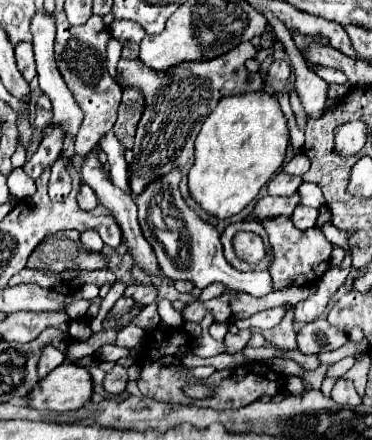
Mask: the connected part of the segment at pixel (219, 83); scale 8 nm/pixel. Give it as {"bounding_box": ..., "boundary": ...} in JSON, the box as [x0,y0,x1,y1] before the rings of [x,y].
{"bounding_box":[110,21,264,195],"boundary":[[[114,21],[110,25],[112,37],[122,43],[122,57],[118,61],[116,81],[122,87],[136,87],[144,95],[144,115],[136,129],[134,139],[134,161],[130,163],[130,187],[138,195],[150,181],[162,177],[174,167],[182,169],[182,183],[194,163],[194,139],[208,117],[216,107],[218,99],[224,95],[236,95],[244,91],[264,89],[262,77],[258,73],[248,73],[244,61],[254,57],[260,49],[252,43],[240,43],[228,55],[210,59],[208,63],[178,63],[172,71],[148,71],[140,63],[140,39],[144,39],[144,29],[134,21]]]}

